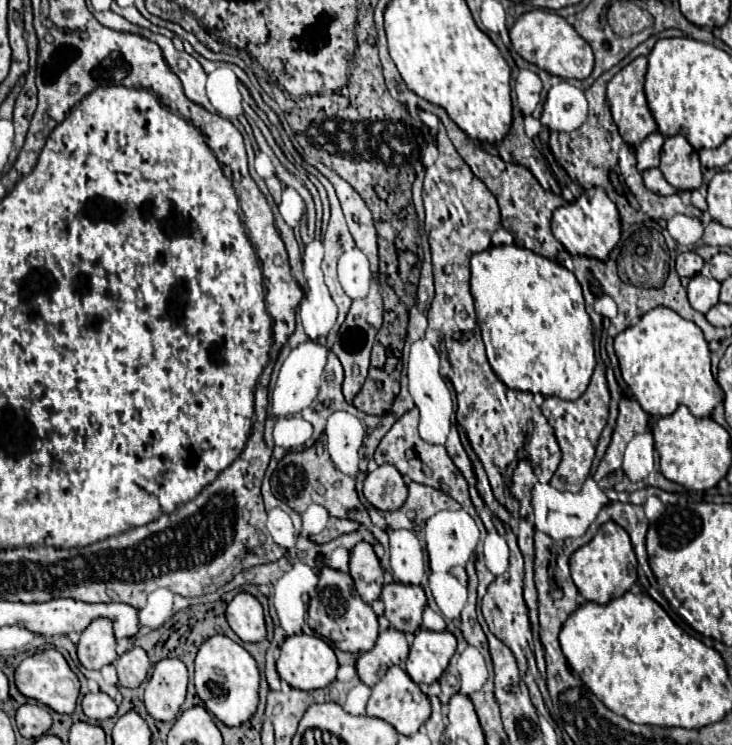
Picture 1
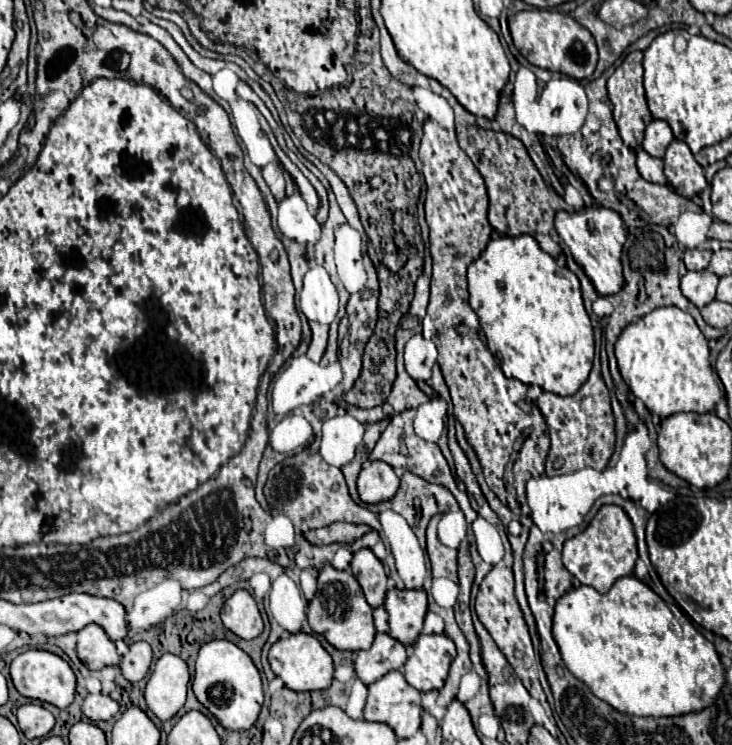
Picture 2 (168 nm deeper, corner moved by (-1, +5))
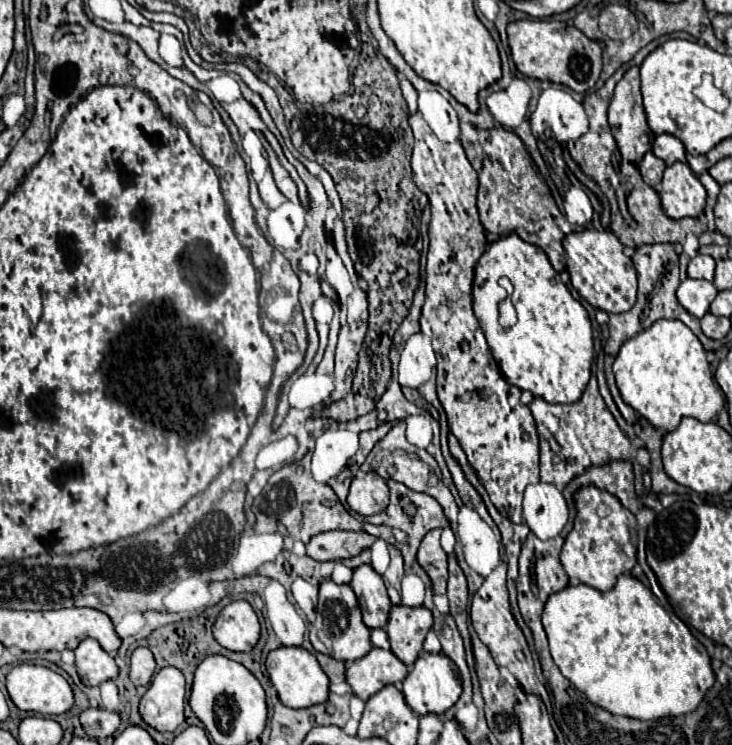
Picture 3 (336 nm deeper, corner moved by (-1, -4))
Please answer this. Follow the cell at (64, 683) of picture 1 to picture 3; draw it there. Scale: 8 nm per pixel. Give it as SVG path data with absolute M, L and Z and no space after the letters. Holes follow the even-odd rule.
M40 665L14 667L10 671L10 675L6 677L6 689L8 689L12 703L20 711L34 711L34 713L42 713L42 715L60 715L60 713L66 713L74 703L74 695L72 695L68 681L62 675L58 675L46 667L40 667Z

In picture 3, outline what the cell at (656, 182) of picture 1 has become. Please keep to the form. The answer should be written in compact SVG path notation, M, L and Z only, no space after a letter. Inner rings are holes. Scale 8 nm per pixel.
M648 151L640 163L640 173L642 173L642 179L650 185L650 187L658 187L660 181L662 181L662 173L666 169L666 163L656 157L652 151Z

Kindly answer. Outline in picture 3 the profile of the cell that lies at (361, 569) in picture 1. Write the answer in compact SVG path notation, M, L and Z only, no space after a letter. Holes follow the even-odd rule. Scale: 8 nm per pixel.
M360 565L358 569L354 569L354 579L350 587L358 597L364 625L368 629L386 627L392 601L386 593L384 579L370 565Z

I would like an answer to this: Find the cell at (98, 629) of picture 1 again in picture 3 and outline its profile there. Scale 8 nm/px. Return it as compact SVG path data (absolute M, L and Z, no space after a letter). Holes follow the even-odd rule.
M88 637L78 645L74 653L76 653L76 669L84 685L100 685L108 679L118 677L116 661L98 645L98 641L92 641Z

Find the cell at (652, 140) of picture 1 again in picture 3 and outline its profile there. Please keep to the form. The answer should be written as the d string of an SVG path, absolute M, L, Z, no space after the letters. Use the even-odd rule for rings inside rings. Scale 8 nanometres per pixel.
M664 133L664 135L656 137L656 141L654 141L654 145L652 145L652 151L654 151L660 159L664 159L666 165L672 165L672 163L676 163L676 161L686 163L686 147L684 147L684 143L682 143L678 137L674 137L674 135Z

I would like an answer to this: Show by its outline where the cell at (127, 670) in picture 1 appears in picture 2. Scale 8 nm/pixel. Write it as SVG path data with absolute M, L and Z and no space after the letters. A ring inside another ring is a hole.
M134 642L128 650L128 654L122 656L120 660L120 670L122 670L122 676L130 682L140 682L148 670L150 670L150 664L152 664L152 648L150 644L146 642Z

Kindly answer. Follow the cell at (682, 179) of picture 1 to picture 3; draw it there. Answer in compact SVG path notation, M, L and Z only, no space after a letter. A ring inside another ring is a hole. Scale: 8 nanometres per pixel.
M684 163L666 167L658 195L670 219L698 217L706 207L706 189Z

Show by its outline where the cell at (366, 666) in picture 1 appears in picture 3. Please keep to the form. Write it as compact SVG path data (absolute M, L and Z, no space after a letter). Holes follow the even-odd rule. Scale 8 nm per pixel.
M372 649L364 657L348 663L346 683L352 687L352 693L362 701L368 701L386 685L404 681L408 667L392 653L384 649Z

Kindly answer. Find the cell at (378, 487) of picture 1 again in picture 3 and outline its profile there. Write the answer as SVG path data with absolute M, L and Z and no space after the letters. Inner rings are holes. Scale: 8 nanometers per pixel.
M358 473L350 483L348 505L360 515L374 515L388 507L388 485L376 473Z

